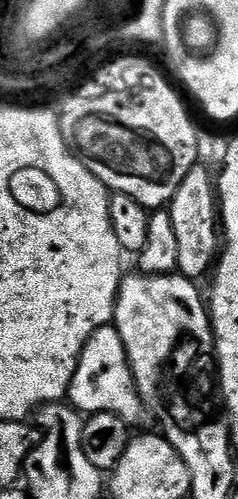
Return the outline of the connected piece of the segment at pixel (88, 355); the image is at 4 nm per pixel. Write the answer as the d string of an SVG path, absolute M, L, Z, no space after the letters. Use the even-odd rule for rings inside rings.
M115 325L98 328L90 340L86 340L86 348L82 348L78 368L68 389L67 401L73 410L84 416L113 414L129 424L135 424L140 417L145 417L146 407L128 364L126 346L122 344L122 336Z

